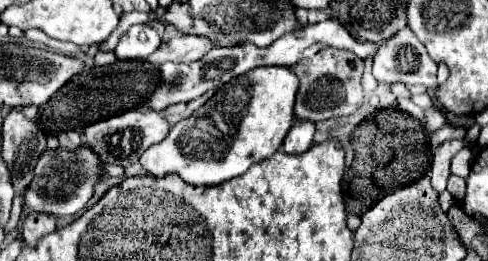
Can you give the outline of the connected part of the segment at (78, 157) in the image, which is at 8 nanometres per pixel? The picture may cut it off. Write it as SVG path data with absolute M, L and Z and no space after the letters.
M81 143L75 151L61 147L45 149L45 155L37 159L37 165L33 169L33 185L25 189L25 205L21 217L29 217L31 213L49 213L55 217L75 215L87 205L95 187L103 179L109 179L109 175L103 169L101 157L97 157L97 153L89 149L89 145Z

